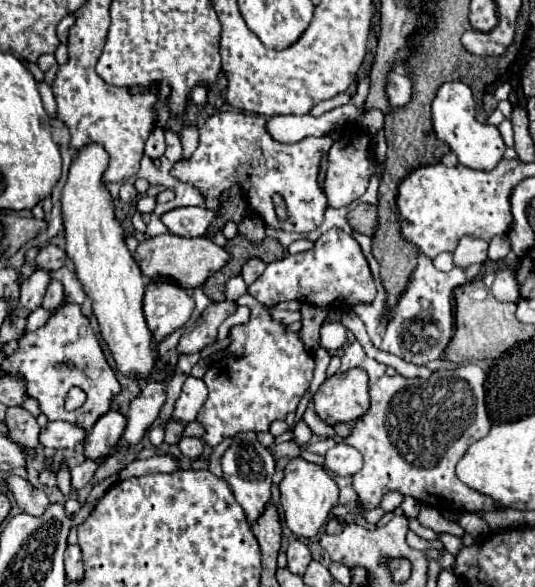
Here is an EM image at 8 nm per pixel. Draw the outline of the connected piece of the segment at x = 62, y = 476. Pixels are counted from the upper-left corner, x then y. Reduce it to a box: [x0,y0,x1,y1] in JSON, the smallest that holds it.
[57,465,71,495]

